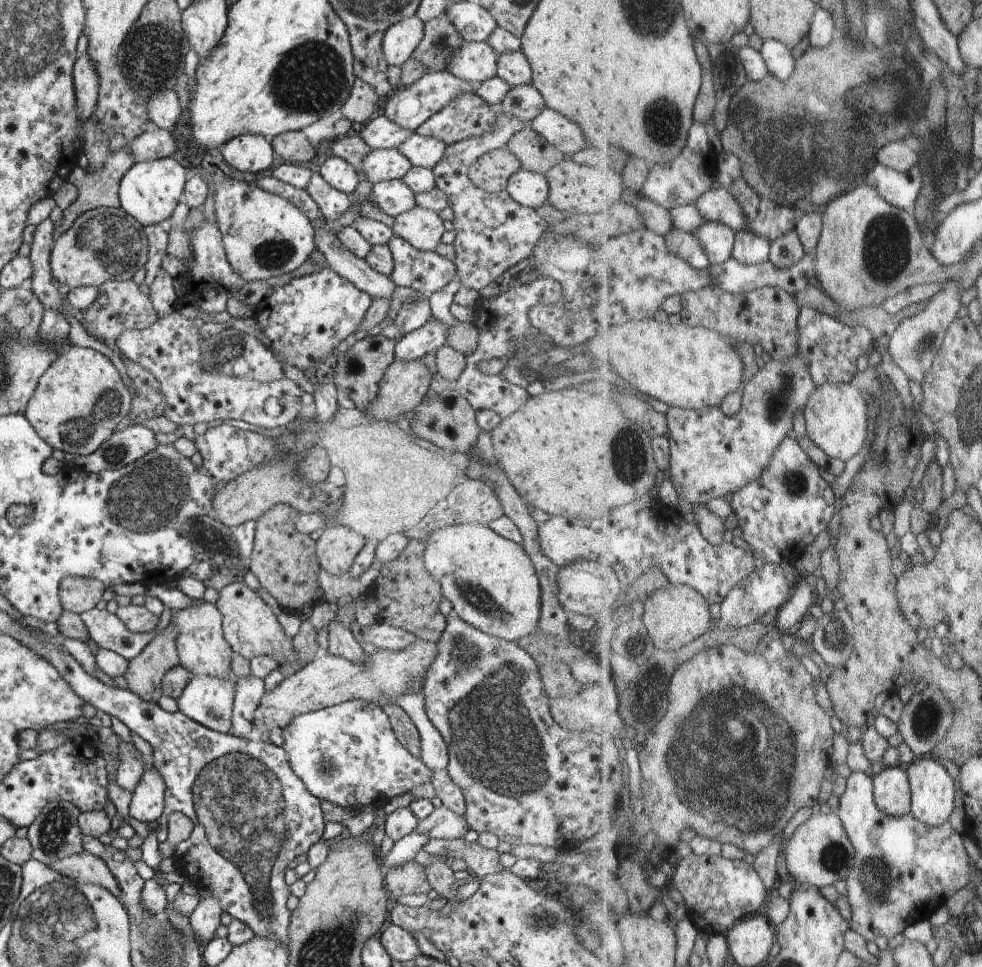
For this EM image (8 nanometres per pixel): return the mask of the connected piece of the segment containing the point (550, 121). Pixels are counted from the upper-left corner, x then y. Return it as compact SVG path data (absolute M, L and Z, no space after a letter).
M548 107L531 120L529 125L565 156L573 155L590 145L582 129L574 121Z

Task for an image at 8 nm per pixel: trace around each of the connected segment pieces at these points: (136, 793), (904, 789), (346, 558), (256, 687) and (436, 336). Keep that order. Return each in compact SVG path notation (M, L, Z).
M156 767L143 771L132 792L129 817L148 824L162 816L165 807L165 782Z
M908 766L885 768L876 778L878 804L891 815L913 812L913 782Z
M330 526L321 531L321 537L315 542L315 555L326 572L347 576L365 542L365 537L348 526Z
M252 673L246 677L239 677L234 679L235 696L233 700L233 715L231 718L233 727L237 733L235 736L244 737L253 728L254 711L261 703L263 696L265 695L265 682L254 676Z
M429 320L423 327L417 328L396 341L395 360L413 361L421 359L429 352L436 352L446 343L450 326L438 320Z

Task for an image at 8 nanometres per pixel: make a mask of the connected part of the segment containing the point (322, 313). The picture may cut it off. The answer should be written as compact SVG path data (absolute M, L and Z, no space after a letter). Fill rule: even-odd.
M329 266L317 273L290 277L256 308L254 319L263 333L259 340L282 361L304 371L317 366L318 360L330 356L342 340L354 334L372 299Z

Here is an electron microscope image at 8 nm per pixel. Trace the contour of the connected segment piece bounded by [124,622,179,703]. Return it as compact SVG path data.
M172 622L157 632L157 635L138 653L131 661L125 672L128 682L128 690L135 692L141 699L158 702L162 696L161 680L164 674L172 667L179 664L179 654L177 651L178 629Z

